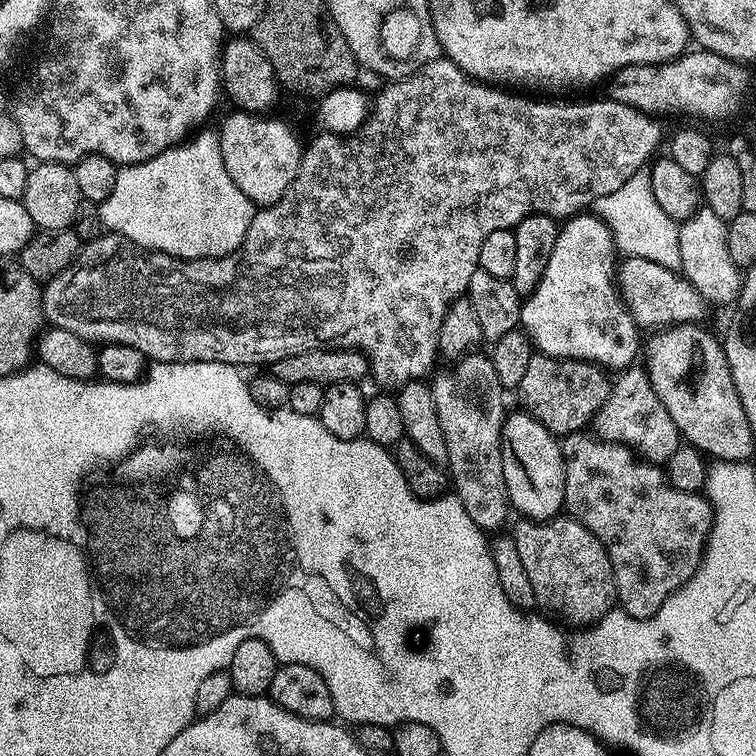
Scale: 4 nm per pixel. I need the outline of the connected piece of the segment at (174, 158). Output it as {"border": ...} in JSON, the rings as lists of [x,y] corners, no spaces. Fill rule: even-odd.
{"border":[[[202,131],[146,162],[126,164],[117,171],[110,198],[98,205],[100,220],[109,233],[125,236],[149,252],[161,252],[175,260],[215,260],[218,256],[229,256],[240,247],[258,208],[234,186],[234,178],[226,174],[219,131]],[[208,162],[210,200],[198,200],[208,192],[194,190],[208,190],[208,186],[198,186],[196,178],[188,172],[208,168],[198,166]]]}

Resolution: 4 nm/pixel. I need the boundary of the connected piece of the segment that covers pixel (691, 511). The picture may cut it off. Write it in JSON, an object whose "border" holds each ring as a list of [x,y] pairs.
{"border":[[[587,431],[572,432],[569,436],[560,440],[560,452],[564,456],[564,473],[566,474],[566,490],[564,491],[564,508],[567,515],[573,520],[578,521],[606,550],[610,558],[610,566],[614,570],[614,582],[616,583],[616,598],[619,607],[627,616],[634,617],[635,620],[648,620],[658,614],[658,610],[668,598],[674,595],[688,581],[700,565],[704,562],[704,552],[708,547],[708,536],[712,533],[712,523],[714,521],[714,511],[712,503],[708,501],[707,495],[699,492],[687,492],[678,490],[668,480],[667,471],[659,463],[644,459],[643,455],[637,454],[633,449],[628,448],[625,444],[615,444],[609,440],[601,440],[599,435],[591,434],[588,436]]]}

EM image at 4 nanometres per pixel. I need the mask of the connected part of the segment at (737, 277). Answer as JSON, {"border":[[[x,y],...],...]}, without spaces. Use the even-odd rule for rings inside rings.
{"border":[[[701,206],[689,220],[680,224],[678,234],[678,254],[682,257],[679,271],[698,290],[698,294],[709,305],[737,303],[740,288],[744,285],[742,270],[734,266],[730,258],[730,250],[726,239],[728,221],[718,218],[714,210]]]}

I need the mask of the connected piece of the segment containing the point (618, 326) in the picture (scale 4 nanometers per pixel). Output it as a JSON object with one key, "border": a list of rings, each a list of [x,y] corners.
{"border":[[[595,214],[565,219],[559,229],[542,282],[521,303],[523,331],[545,356],[588,360],[608,370],[635,365],[642,332],[618,287],[618,249],[612,232]]]}

